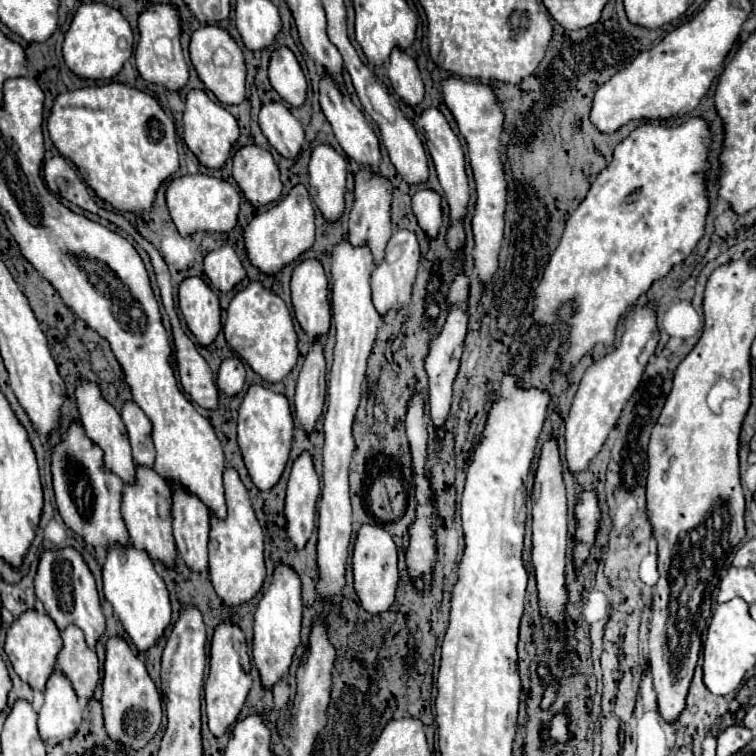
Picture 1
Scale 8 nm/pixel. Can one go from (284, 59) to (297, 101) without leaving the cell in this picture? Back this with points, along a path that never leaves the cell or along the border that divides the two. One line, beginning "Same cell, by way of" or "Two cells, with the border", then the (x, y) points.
Same cell, by way of (294, 81), (293, 97)

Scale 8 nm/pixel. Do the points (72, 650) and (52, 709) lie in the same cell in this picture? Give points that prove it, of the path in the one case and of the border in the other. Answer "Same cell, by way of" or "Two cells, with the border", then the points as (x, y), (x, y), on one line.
Two cells, with the border (56, 670), (59, 670), (61, 673), (63, 673), (63, 675), (71, 682), (72, 688), (75, 690), (76, 696), (78, 697), (80, 704), (83, 705)

